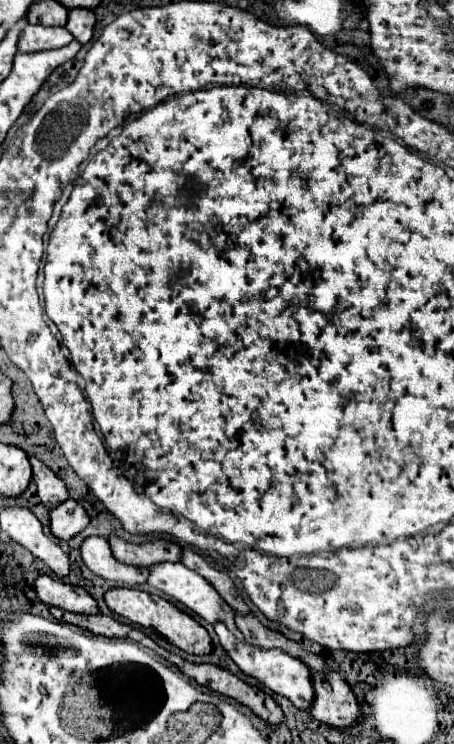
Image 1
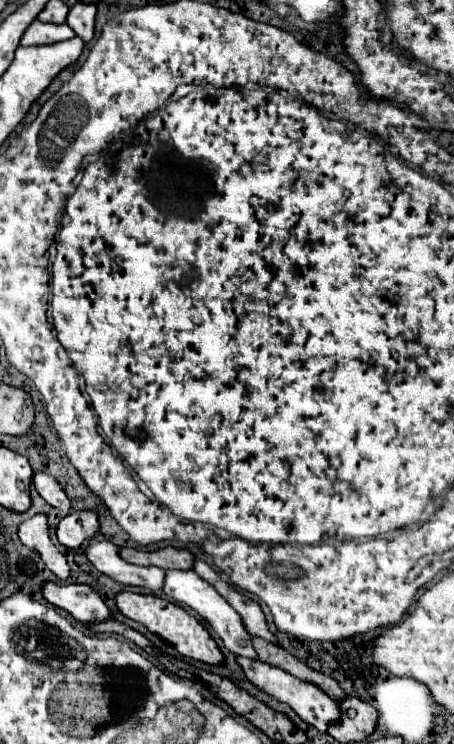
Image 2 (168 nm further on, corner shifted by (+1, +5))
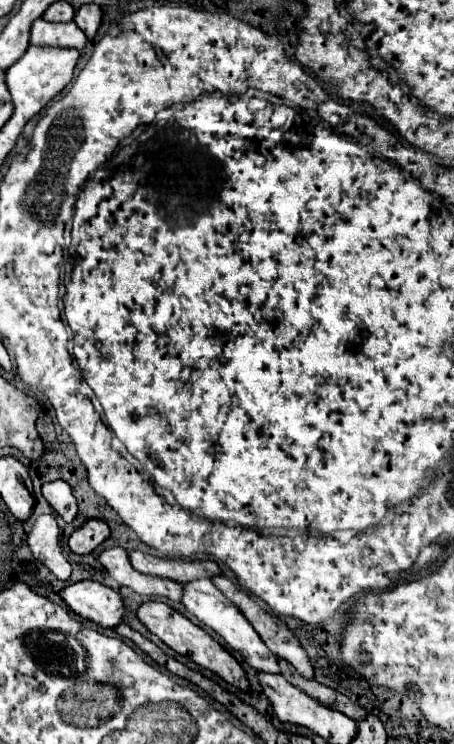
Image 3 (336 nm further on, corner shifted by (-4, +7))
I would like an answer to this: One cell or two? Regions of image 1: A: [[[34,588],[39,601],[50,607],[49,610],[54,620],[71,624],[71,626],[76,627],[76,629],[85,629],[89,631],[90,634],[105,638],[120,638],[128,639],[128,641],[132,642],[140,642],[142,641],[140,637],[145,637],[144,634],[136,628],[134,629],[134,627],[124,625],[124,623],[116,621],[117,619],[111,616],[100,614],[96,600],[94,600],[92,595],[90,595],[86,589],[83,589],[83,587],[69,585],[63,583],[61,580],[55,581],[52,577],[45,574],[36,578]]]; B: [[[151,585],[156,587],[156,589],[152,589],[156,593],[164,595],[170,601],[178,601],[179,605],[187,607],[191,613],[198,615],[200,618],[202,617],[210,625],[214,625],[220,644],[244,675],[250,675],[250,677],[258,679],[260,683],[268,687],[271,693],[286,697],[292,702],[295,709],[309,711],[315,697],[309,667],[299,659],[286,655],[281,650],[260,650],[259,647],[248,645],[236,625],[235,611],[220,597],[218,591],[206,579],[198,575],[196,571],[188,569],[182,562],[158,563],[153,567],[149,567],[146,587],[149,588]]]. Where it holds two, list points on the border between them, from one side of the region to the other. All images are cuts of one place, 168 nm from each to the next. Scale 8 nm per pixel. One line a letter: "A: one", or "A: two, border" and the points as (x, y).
A: two, border (50, 607), (55, 606), (63, 610), (82, 614), (99, 614)
B: two, border (214, 626), (218, 621), (221, 622), (237, 638), (244, 642)

